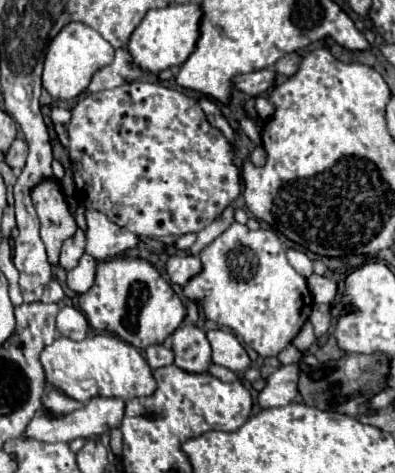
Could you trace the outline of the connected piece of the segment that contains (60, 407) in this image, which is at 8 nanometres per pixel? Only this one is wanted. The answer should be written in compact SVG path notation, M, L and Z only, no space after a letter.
M54 388L48 392L48 400L44 404L44 408L50 410L52 414L68 414L68 412L74 412L74 410L78 410L82 406L84 406L82 402L76 402L76 400L64 396L62 392L54 390Z

